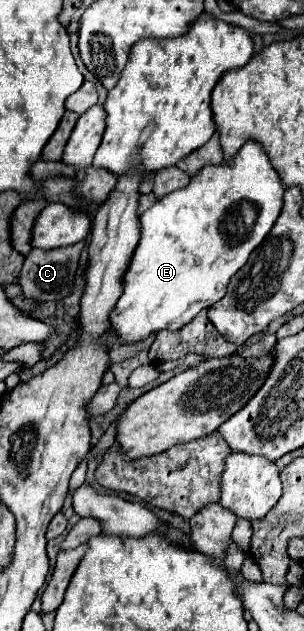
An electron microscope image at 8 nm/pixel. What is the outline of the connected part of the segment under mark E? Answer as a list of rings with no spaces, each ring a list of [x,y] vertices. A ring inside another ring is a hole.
[[[247,140],[229,162],[205,164],[199,174],[191,176],[187,186],[157,200],[141,214],[141,240],[125,274],[123,296],[111,314],[113,328],[119,332],[121,340],[137,342],[163,328],[179,330],[203,308],[211,308],[219,298],[223,298],[231,276],[263,242],[283,208],[285,184],[279,180],[281,178],[271,166],[263,146],[257,140]]]

